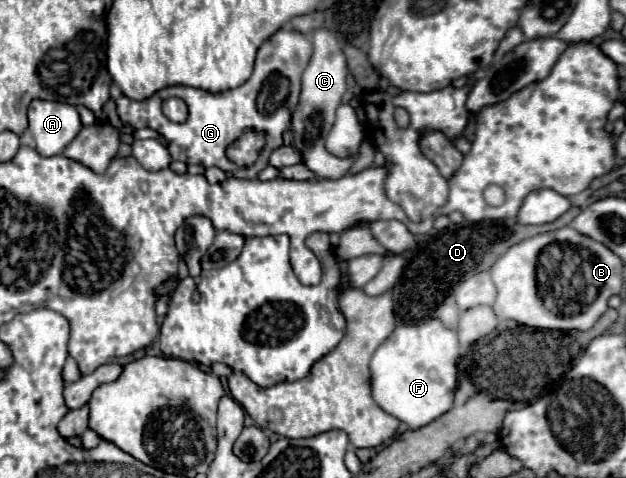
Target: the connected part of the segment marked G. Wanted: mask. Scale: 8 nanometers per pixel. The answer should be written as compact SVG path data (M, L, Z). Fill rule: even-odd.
M278 30L270 40L266 40L260 46L252 76L236 90L228 90L222 94L208 94L196 88L170 86L142 102L120 96L116 100L118 116L122 118L122 122L132 124L134 128L152 128L160 132L170 142L168 150L174 160L180 160L184 164L202 164L204 168L218 166L224 172L230 170L238 178L256 178L256 174L268 166L270 152L282 146L282 134L284 130L290 128L290 118L300 98L302 72L308 66L310 58L312 58L312 42L308 36L294 30ZM174 96L182 98L188 106L188 120L184 124L170 122L162 112L162 102ZM248 130L264 134L266 144L252 166L238 166L232 160L228 160L226 150L230 148L232 138L240 138Z

